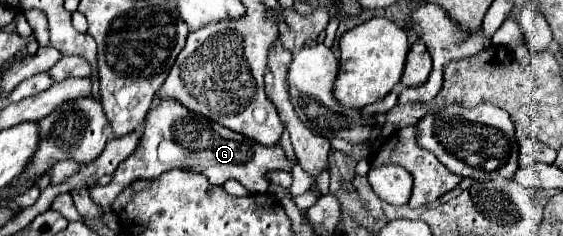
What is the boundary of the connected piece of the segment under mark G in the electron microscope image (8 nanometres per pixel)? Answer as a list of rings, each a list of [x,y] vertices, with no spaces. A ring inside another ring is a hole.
[[[163,100],[155,108],[151,108],[151,112],[147,114],[147,124],[145,124],[145,132],[143,132],[139,148],[125,162],[121,162],[117,166],[117,170],[113,174],[113,180],[107,186],[97,186],[97,184],[89,186],[89,194],[91,194],[91,200],[97,202],[103,208],[105,214],[113,214],[111,206],[113,206],[115,198],[131,182],[135,182],[139,178],[149,178],[149,180],[157,178],[165,170],[171,170],[171,168],[189,168],[189,170],[201,172],[211,180],[211,184],[219,184],[219,186],[223,182],[235,178],[249,192],[265,194],[267,186],[269,186],[267,174],[273,172],[273,170],[291,170],[295,164],[297,164],[297,160],[289,160],[279,144],[275,144],[275,146],[257,144],[255,140],[251,140],[251,138],[247,138],[243,134],[227,130],[221,124],[215,124],[215,122],[211,122],[211,120],[207,120],[203,116],[197,116],[197,114],[189,112],[185,106],[181,106],[175,100]],[[161,140],[175,142],[187,154],[187,158],[167,162],[167,164],[159,162],[157,146],[159,146]]]

